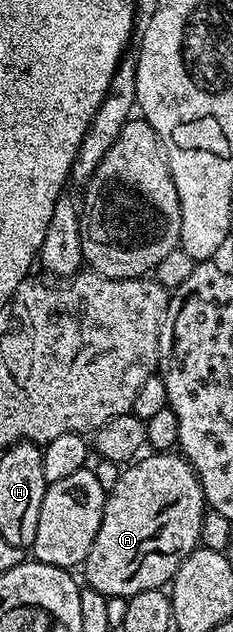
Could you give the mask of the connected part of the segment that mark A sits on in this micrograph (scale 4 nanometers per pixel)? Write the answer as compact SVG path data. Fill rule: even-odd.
M157 451L148 455L129 463L121 471L117 484L105 499L102 526L82 565L84 576L88 579L85 580L87 587L107 597L127 598L142 590L163 589L175 576L178 566L182 566L184 559L200 544L206 505L199 476L187 460L175 451Z

